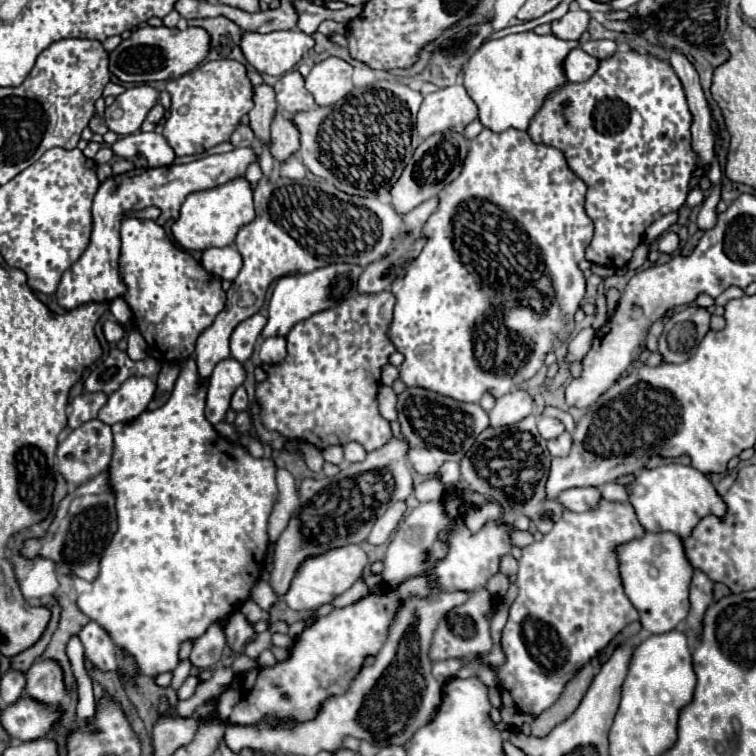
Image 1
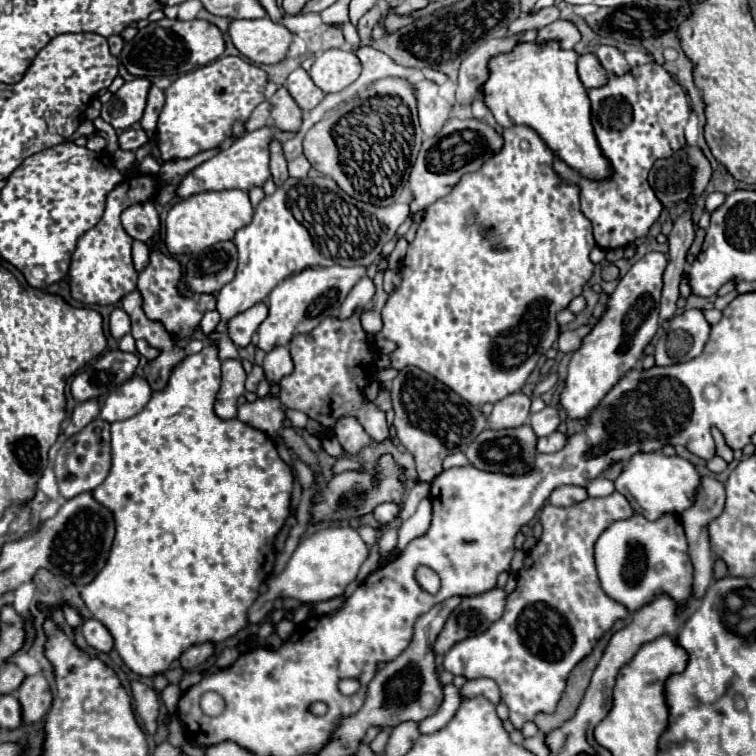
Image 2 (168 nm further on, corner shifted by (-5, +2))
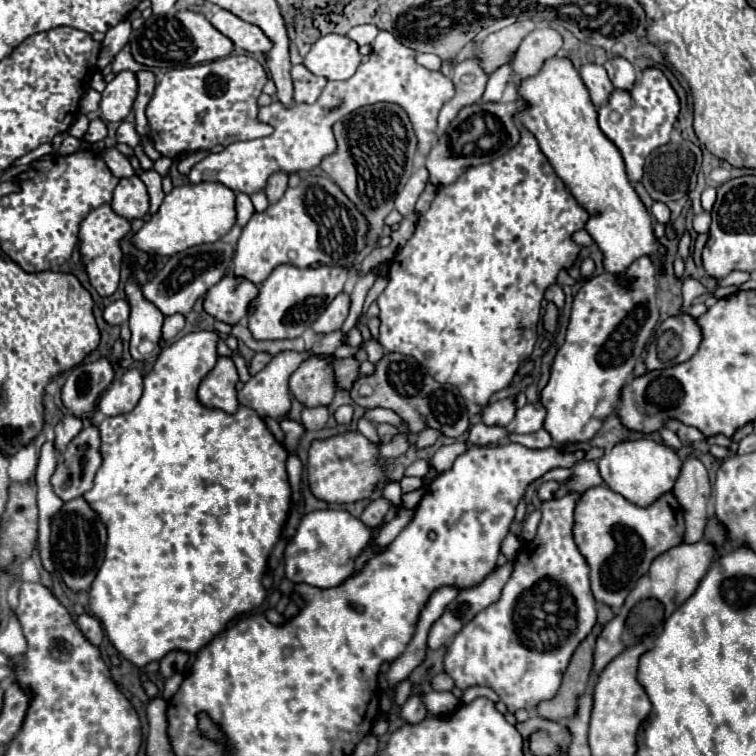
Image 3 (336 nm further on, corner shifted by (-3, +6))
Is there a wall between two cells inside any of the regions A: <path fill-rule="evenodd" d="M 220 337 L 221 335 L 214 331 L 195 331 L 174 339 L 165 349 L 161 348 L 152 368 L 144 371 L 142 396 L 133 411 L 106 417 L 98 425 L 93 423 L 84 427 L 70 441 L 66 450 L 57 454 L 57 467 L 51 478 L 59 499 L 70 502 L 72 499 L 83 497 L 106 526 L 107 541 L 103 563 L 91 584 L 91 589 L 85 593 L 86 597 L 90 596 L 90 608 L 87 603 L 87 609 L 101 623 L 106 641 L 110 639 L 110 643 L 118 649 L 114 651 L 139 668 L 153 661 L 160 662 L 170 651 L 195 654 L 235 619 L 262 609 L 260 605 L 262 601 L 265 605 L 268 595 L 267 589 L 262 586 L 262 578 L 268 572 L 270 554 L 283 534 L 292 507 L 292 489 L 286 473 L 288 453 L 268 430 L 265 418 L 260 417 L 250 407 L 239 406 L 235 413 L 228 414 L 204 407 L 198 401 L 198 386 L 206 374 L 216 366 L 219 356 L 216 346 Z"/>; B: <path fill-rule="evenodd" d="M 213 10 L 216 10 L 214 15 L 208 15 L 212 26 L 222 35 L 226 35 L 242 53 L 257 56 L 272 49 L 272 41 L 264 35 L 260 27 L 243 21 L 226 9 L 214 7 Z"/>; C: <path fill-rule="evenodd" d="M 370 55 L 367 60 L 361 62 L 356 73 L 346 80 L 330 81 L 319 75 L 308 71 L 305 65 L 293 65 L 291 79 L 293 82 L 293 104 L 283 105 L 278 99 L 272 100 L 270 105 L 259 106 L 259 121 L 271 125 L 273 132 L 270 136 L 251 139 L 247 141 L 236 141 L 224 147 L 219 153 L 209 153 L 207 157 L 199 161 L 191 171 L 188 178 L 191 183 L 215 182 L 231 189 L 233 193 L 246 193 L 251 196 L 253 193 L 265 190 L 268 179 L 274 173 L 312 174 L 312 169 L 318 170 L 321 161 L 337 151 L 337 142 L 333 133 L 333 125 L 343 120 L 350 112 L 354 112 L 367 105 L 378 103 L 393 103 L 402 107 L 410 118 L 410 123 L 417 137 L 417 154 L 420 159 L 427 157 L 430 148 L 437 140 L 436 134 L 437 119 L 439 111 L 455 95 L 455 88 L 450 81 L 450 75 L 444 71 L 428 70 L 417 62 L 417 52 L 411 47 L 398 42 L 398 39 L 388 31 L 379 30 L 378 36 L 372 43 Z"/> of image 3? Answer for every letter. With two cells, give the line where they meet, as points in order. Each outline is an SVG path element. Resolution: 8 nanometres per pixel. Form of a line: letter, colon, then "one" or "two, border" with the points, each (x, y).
A: two, border (97, 425), (101, 463), (93, 476), (92, 485), (83, 496)
B: one
C: two, border (327, 80), (321, 92), (312, 103), (293, 103)

